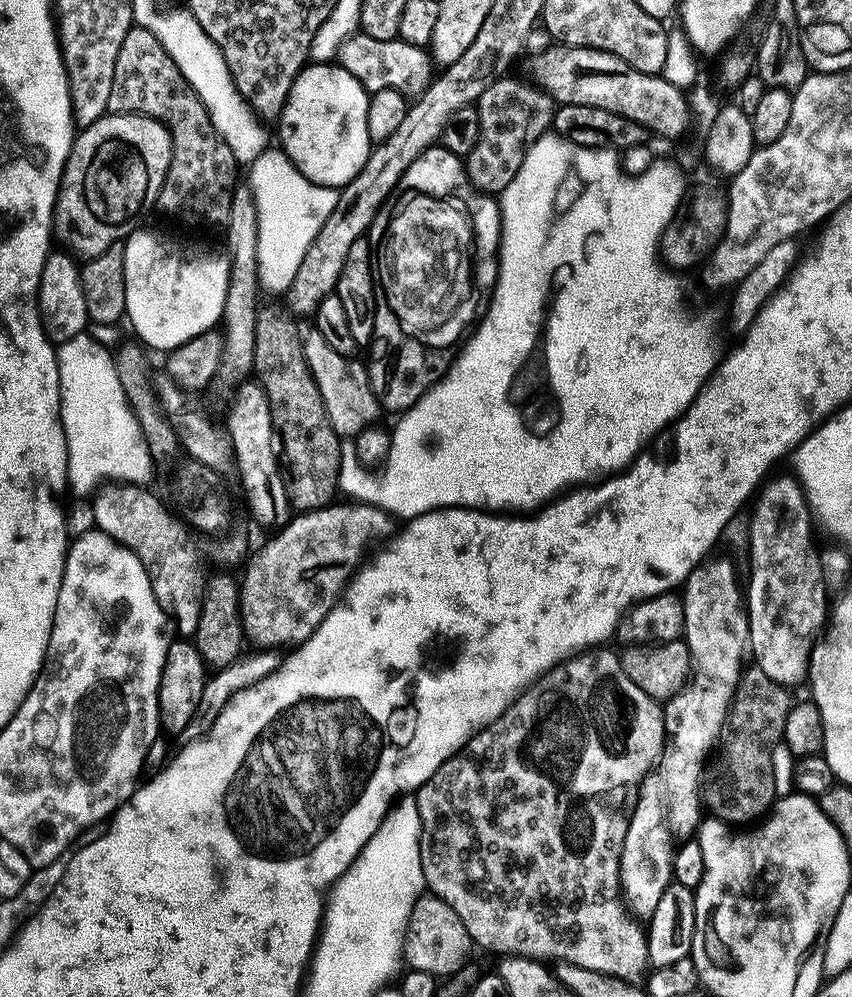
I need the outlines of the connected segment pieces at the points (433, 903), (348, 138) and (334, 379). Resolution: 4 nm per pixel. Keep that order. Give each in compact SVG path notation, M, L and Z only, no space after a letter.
M421 894L416 905L410 910L408 929L404 931L403 959L409 969L428 972L437 978L456 972L474 953L472 938L462 918L442 902L442 898L431 894Z
M339 63L311 64L301 68L296 81L292 84L288 101L283 108L279 109L280 141L278 144L306 179L318 186L339 190L360 172L365 171L367 165L364 163L367 162L368 151L370 151L366 130L370 96L345 68L340 67Z
M309 332L309 336L302 340L306 362L310 366L312 377L318 382L330 426L334 426L337 436L341 438L355 438L365 429L371 429L377 423L375 420L382 416L381 406L370 386L367 367L363 363L359 364L359 359L338 354L338 350L331 348L319 332Z

